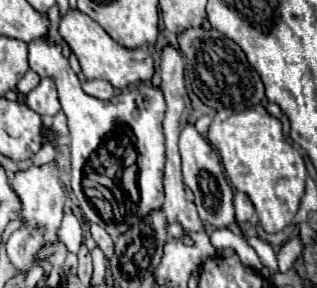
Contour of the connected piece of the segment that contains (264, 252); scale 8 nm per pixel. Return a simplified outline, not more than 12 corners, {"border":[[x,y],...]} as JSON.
{"border":[[259,237],[245,238],[262,264],[278,270],[273,248]]}

